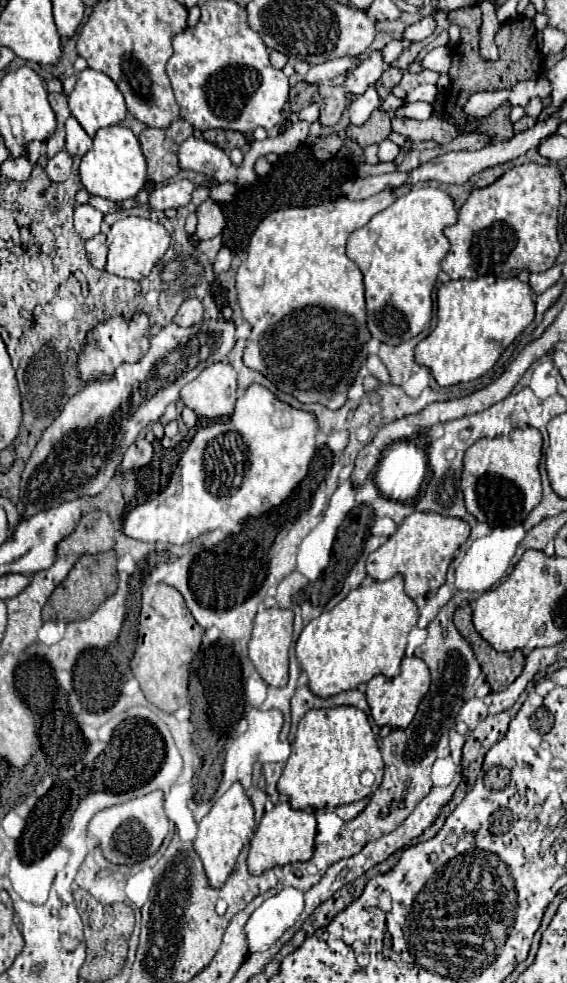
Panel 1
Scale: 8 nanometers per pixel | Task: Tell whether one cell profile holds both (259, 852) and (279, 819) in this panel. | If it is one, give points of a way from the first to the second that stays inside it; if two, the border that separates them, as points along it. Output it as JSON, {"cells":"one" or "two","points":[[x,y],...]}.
{"cells":"one","points":[[263,839]]}

